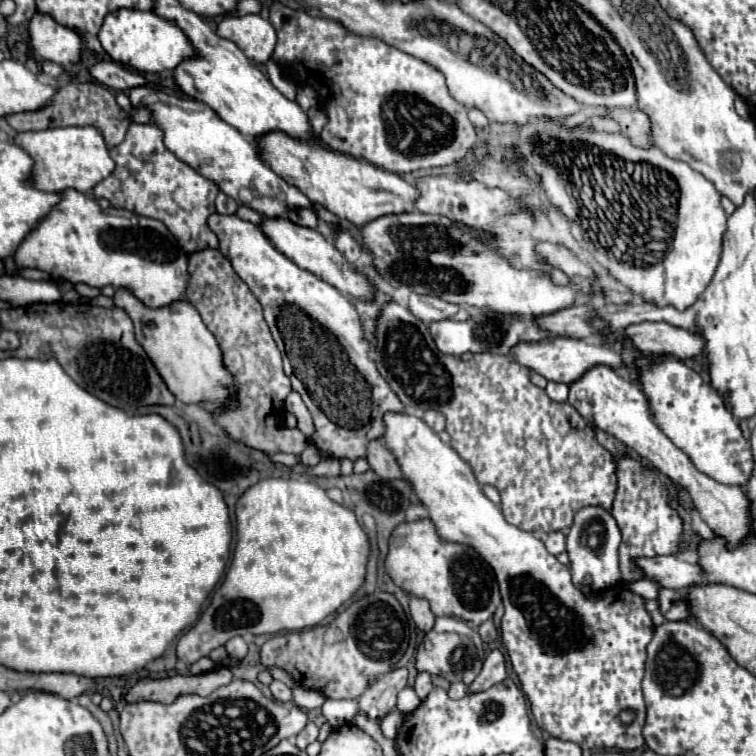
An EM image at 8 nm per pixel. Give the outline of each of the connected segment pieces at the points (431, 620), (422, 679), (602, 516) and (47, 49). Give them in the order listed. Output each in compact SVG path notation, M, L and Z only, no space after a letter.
M411 596L409 600L409 610L411 610L411 618L415 622L415 626L423 632L429 632L435 624L435 616L429 608L429 602L423 600L423 598L417 598L417 596Z
M419 672L417 674L417 678L415 678L415 692L417 692L417 696L421 698L421 700L425 700L427 698L427 694L431 692L431 688L433 688L433 682L431 682L431 674L429 672Z
M597 506L581 508L567 536L567 554L569 554L569 570L573 576L573 584L581 586L585 576L593 578L593 584L591 584L593 592L603 592L621 584L619 544L621 544L621 532L611 512L597 508Z
M35 12L29 20L29 44L33 52L59 66L79 62L81 38L77 32L57 24L49 14Z

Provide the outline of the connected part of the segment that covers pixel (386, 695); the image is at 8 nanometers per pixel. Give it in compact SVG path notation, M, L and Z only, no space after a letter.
M397 668L385 676L369 682L369 688L359 696L359 710L365 710L369 718L383 718L395 708L397 692L407 684L407 668Z

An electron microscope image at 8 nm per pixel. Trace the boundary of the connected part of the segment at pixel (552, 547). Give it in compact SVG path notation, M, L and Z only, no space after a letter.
M551 532L549 538L545 540L545 548L547 548L549 554L559 556L565 550L565 536L563 536L563 532Z

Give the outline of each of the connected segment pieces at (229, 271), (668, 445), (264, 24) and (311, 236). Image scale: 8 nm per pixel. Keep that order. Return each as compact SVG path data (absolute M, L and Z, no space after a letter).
M205 248L189 254L189 288L185 288L185 296L201 314L205 326L213 332L221 348L225 368L233 372L239 386L237 406L233 410L213 412L213 422L235 442L249 448L267 454L301 454L311 440L301 430L283 426L285 396L291 392L291 384L283 372L281 354L277 352L277 344L265 324L261 304L217 248Z
M597 366L585 372L581 380L569 384L569 404L589 420L589 424L595 424L599 430L609 432L623 444L627 444L631 450L635 450L643 460L647 460L655 470L671 478L677 486L685 488L691 496L695 510L701 514L701 518L711 526L713 532L719 536L725 536L731 546L737 546L751 530L751 510L749 510L749 498L739 486L727 486L721 482L715 482L707 474L699 472L687 454L683 454L651 420L649 416L649 402L643 394L643 390L623 380L615 374L613 368Z
M253 14L225 16L217 26L217 34L233 40L245 52L245 56L257 64L265 64L277 44L277 34L271 22Z
M283 216L265 218L259 226L265 232L265 236L269 236L269 240L273 240L273 244L277 244L277 248L281 248L281 252L285 252L285 256L289 256L289 260L293 260L299 268L309 268L309 272L313 272L315 276L321 276L321 280L325 280L327 284L333 284L343 294L355 296L359 300L373 298L373 286L369 278L365 274L353 272L351 264L343 258L343 254L333 244L329 244L317 230L297 226L289 218L283 218Z

